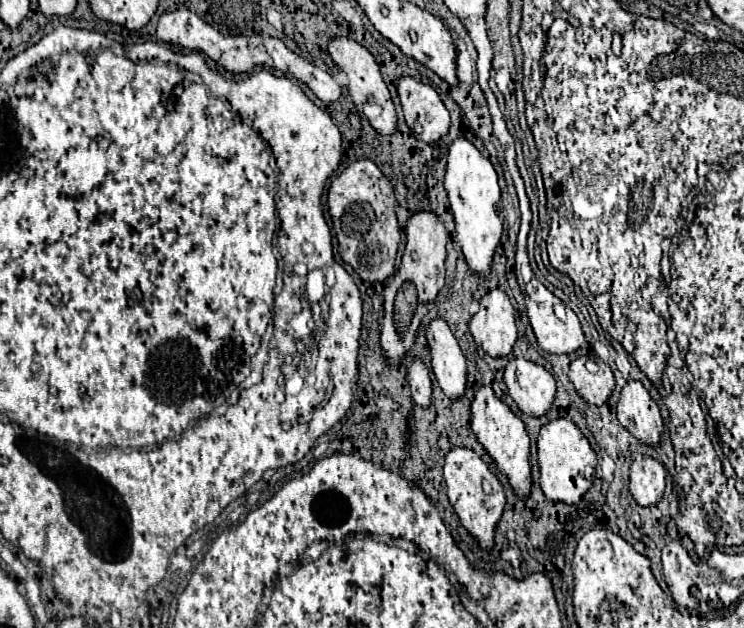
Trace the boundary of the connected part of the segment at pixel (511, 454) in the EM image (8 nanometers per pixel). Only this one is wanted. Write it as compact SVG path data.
M479 385L471 401L471 429L477 441L495 459L497 467L509 477L511 487L519 497L529 495L531 489L531 465L529 465L529 435L523 421L493 393L491 385Z

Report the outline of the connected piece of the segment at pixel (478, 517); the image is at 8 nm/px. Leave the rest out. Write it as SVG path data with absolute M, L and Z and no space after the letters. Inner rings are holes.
M453 447L445 455L443 463L443 473L445 473L445 485L447 485L447 495L449 501L459 515L459 521L467 527L469 533L481 543L483 549L493 547L493 533L495 525L503 513L505 507L505 491L495 473L487 467L487 463L469 447Z

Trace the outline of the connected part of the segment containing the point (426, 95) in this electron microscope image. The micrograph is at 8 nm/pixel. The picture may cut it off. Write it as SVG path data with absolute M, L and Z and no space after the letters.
M409 75L399 77L397 91L407 125L411 129L415 121L423 125L423 131L417 135L417 139L425 143L439 141L449 129L449 111L445 109L439 93L431 85L421 83Z

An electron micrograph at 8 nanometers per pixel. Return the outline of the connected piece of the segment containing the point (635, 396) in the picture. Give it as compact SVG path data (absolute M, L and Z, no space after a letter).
M631 379L621 389L621 397L617 403L617 419L639 441L653 447L659 443L663 419L657 403L651 399L649 391L643 387L641 381Z

